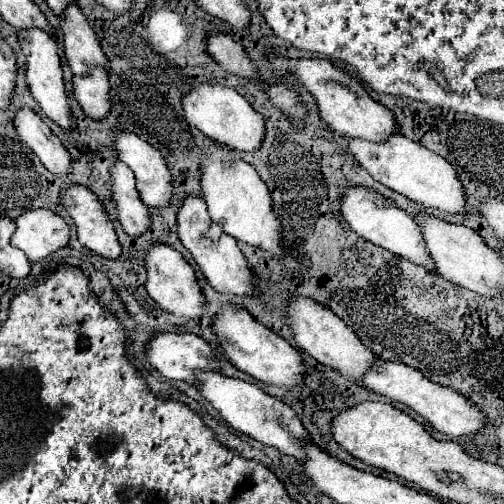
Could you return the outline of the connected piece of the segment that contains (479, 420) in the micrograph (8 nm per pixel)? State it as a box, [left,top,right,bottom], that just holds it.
[360,358,484,436]

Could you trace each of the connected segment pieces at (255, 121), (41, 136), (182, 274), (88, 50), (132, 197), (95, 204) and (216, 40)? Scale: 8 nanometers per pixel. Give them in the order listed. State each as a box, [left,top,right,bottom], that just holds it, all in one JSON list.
[[182,84,264,150],[12,106,70,176],[144,242,204,320],[58,4,110,74],[110,160,150,238],[60,184,120,260],[208,34,258,78]]

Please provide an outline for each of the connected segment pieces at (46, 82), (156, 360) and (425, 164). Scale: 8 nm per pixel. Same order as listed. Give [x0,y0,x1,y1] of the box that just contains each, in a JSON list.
[[18,28,74,128],[146,332,216,382],[348,134,466,214]]

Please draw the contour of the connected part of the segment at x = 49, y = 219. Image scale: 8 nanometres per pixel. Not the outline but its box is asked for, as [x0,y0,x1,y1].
[12,210,68,262]

